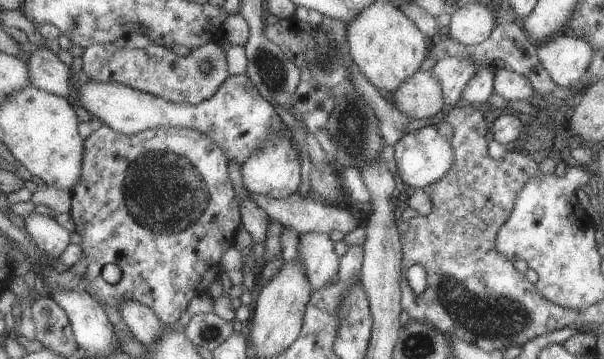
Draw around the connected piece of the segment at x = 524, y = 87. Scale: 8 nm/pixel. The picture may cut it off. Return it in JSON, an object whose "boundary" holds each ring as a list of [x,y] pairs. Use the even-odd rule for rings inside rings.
{"boundary":[[[500,64],[496,66],[494,71],[492,90],[506,101],[532,99],[532,95],[535,95],[527,77],[521,76]]]}

